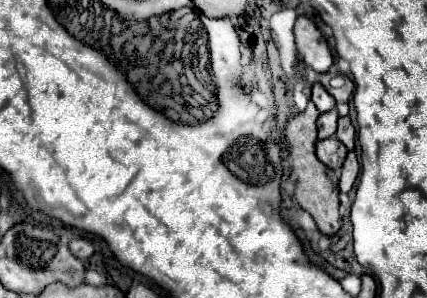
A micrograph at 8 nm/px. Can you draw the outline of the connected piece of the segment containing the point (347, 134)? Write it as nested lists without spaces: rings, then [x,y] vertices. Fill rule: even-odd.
[[[340,117],[338,119],[338,131],[336,131],[336,137],[352,151],[354,149],[354,141],[356,141],[356,131],[350,123],[350,117]]]

